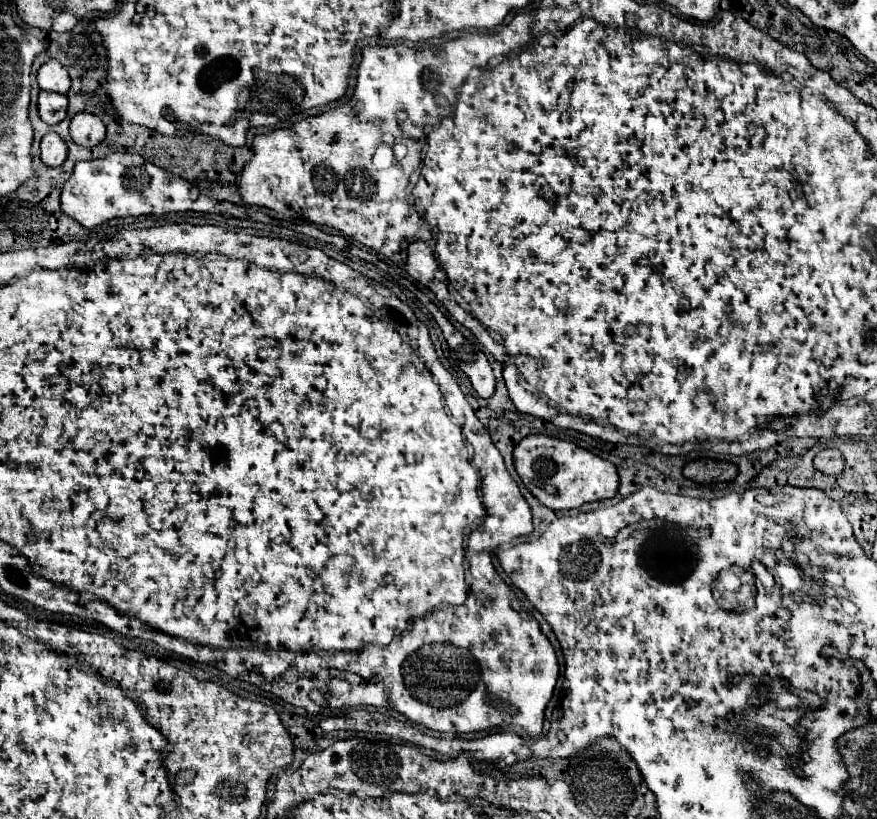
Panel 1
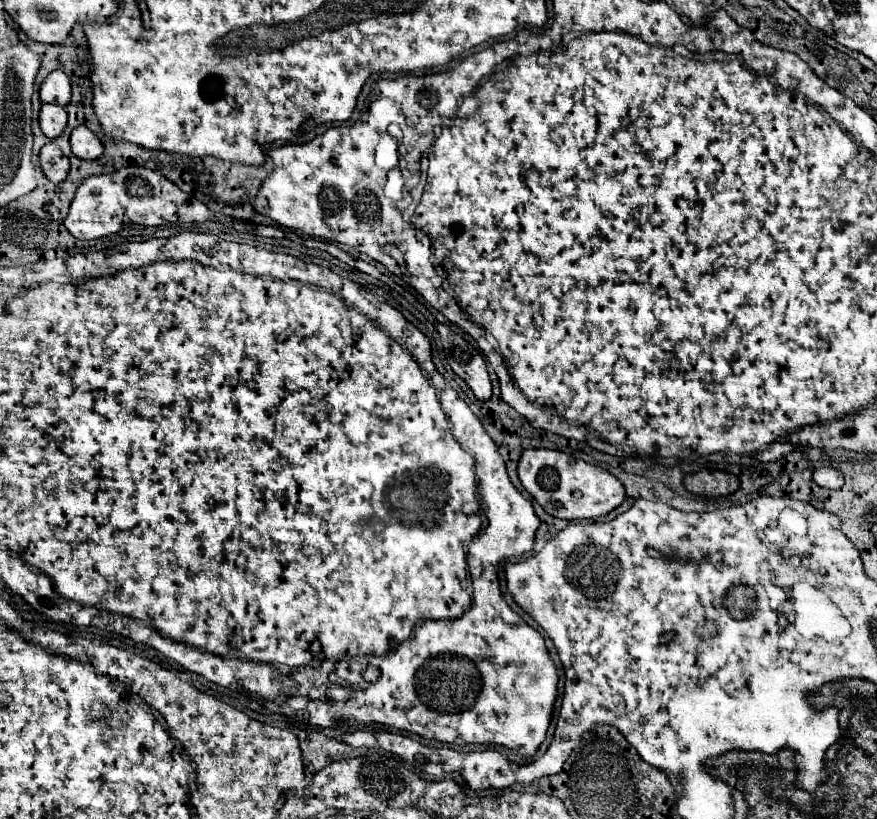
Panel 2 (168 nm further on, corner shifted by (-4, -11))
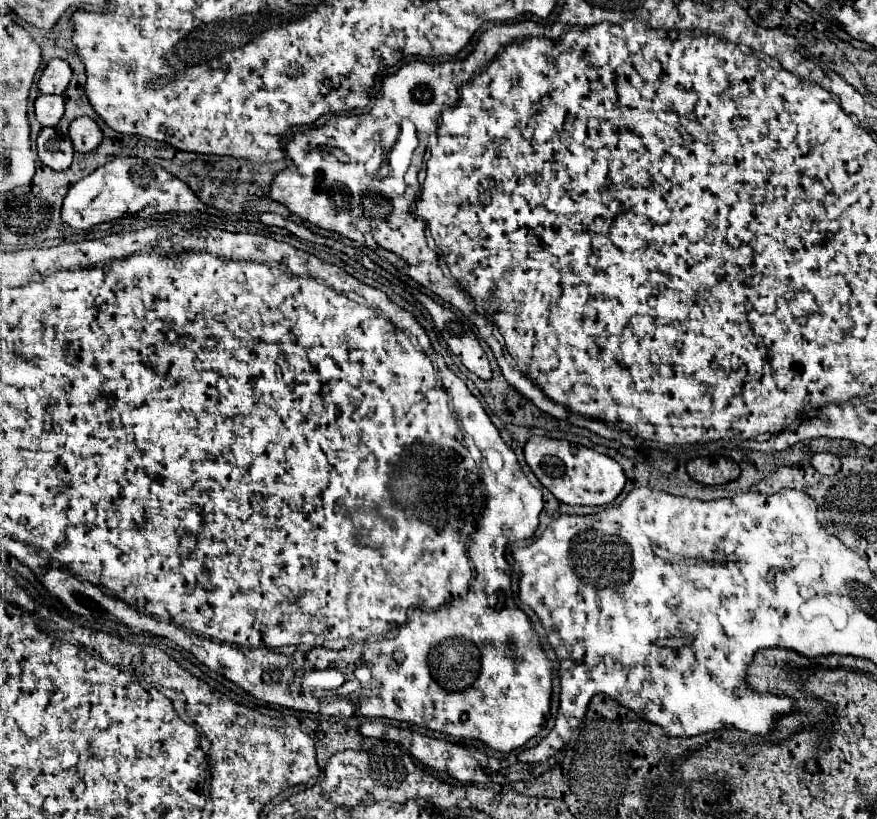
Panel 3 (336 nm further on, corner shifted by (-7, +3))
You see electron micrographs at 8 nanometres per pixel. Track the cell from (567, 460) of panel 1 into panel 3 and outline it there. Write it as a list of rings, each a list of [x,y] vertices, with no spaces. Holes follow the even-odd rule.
[[[533,436],[525,444],[525,460],[539,482],[559,502],[569,506],[605,506],[613,502],[625,486],[623,468],[613,458],[585,446],[569,444],[565,440]]]

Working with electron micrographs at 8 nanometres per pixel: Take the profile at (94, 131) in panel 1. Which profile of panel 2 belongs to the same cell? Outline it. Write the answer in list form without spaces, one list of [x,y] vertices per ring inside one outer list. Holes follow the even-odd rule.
[[[86,126],[74,128],[74,132],[70,136],[70,144],[72,144],[74,156],[78,156],[82,160],[96,160],[104,152],[104,146],[98,140],[98,136]]]

